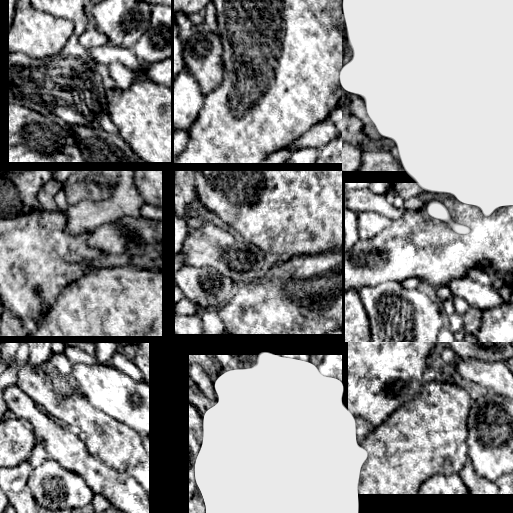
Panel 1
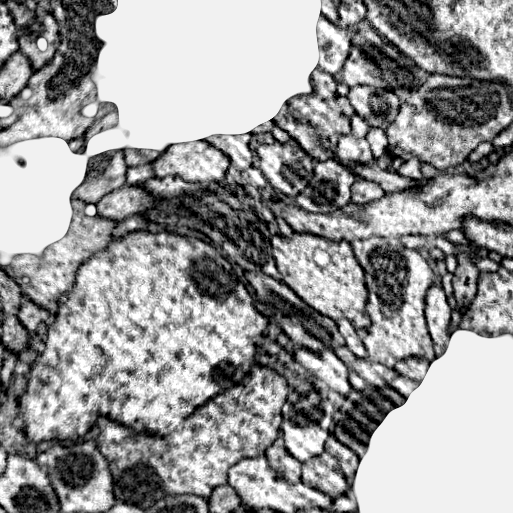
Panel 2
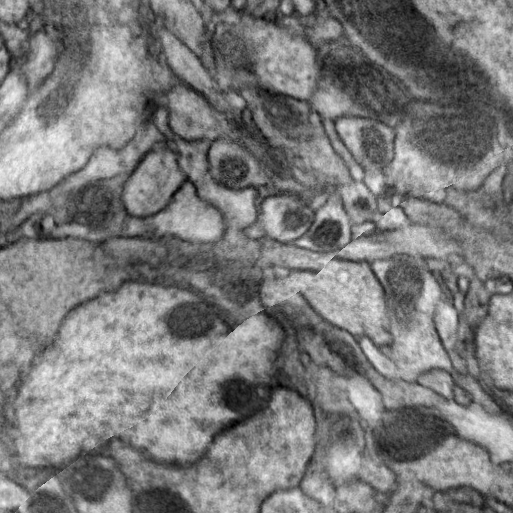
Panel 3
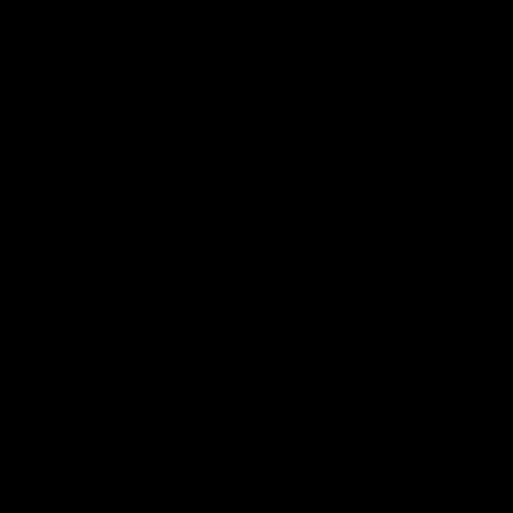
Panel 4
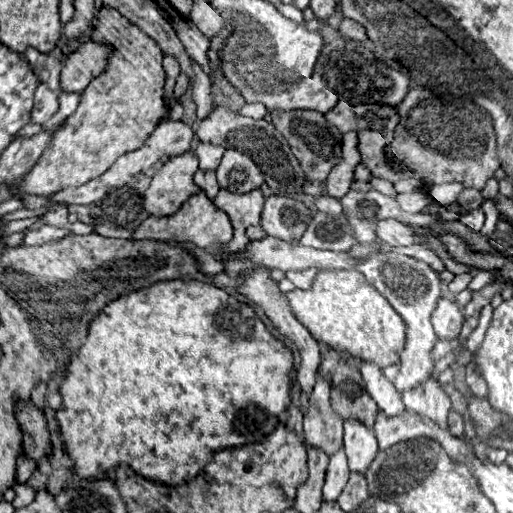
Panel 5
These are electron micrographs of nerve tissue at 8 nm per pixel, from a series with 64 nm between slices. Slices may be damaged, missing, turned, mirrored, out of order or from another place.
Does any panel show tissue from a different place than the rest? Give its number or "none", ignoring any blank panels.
none

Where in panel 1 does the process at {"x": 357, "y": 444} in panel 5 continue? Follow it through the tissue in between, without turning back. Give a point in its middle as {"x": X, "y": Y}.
{"x": 496, "y": 376}

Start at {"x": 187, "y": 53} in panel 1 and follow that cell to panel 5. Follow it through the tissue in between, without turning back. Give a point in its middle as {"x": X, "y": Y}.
{"x": 89, "y": 62}

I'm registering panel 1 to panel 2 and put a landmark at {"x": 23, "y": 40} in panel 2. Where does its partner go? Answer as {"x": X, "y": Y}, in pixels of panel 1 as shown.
{"x": 189, "y": 56}

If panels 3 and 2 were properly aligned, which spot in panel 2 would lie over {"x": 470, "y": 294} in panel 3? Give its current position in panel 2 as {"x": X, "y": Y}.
{"x": 458, "y": 271}

